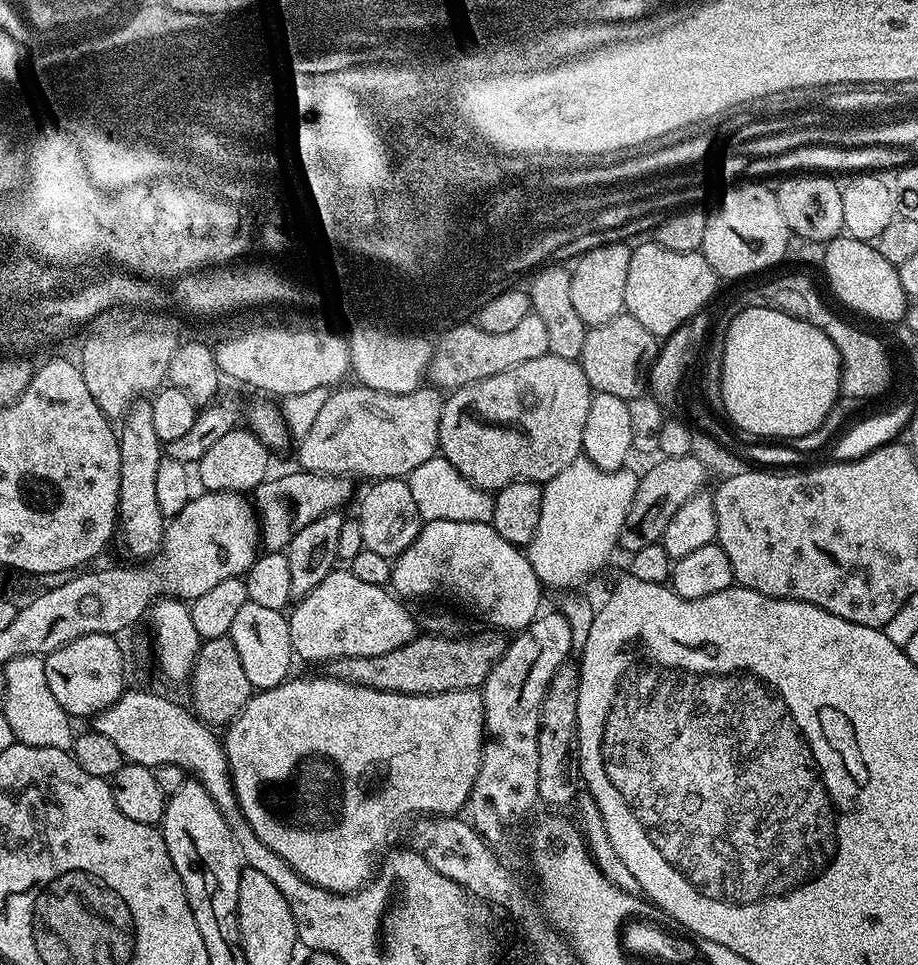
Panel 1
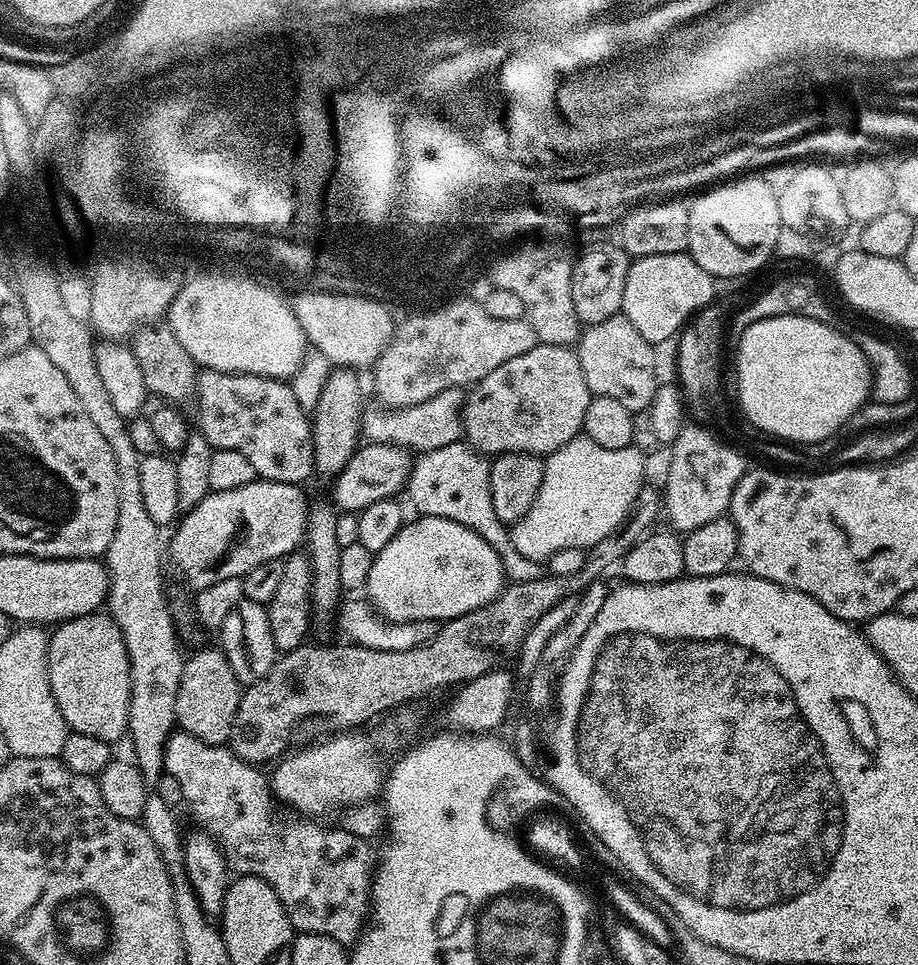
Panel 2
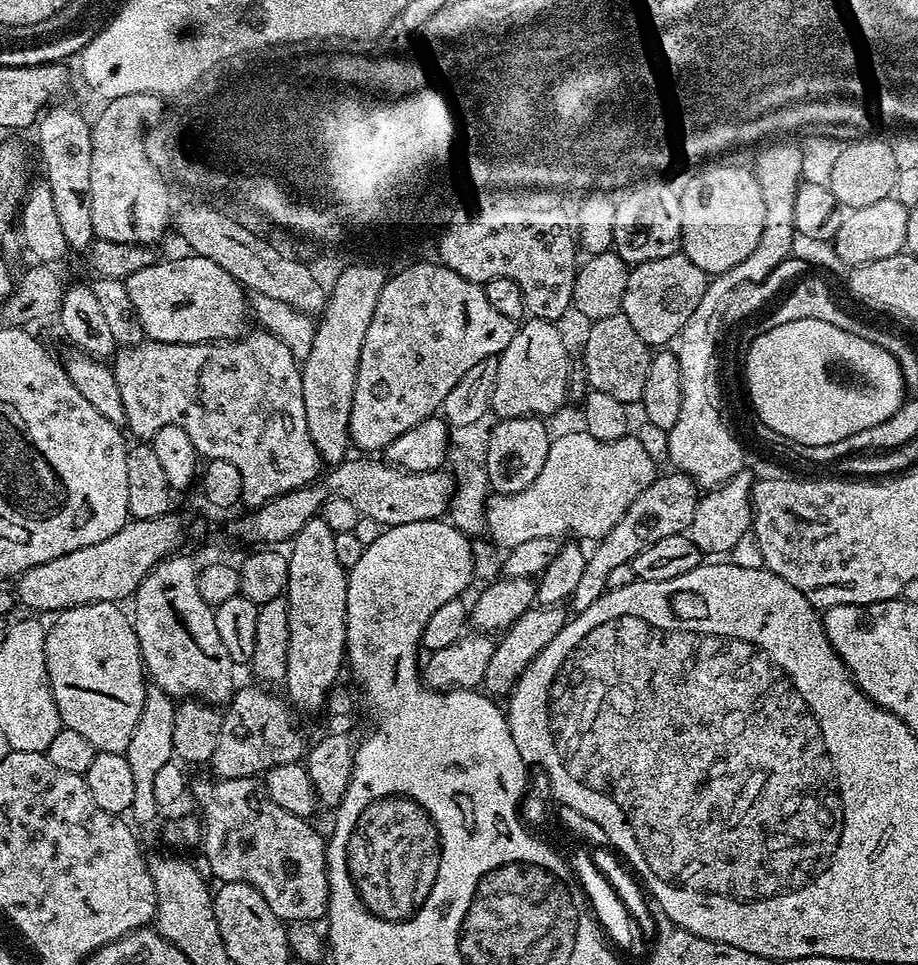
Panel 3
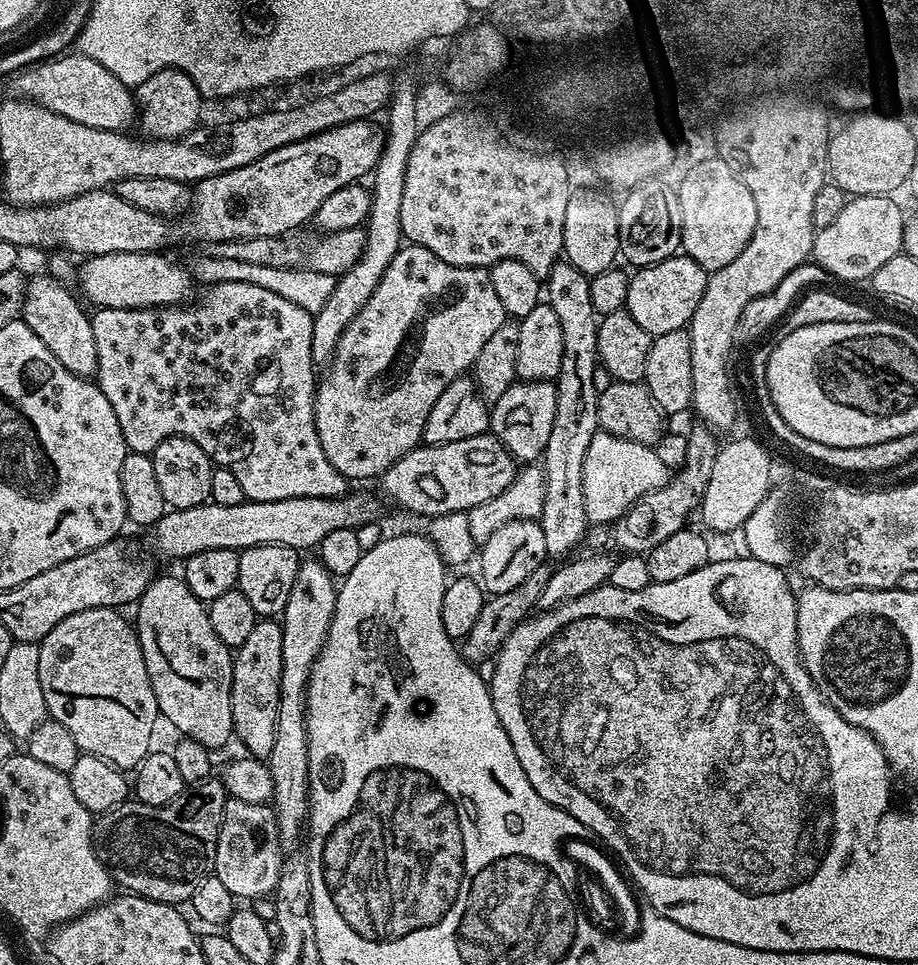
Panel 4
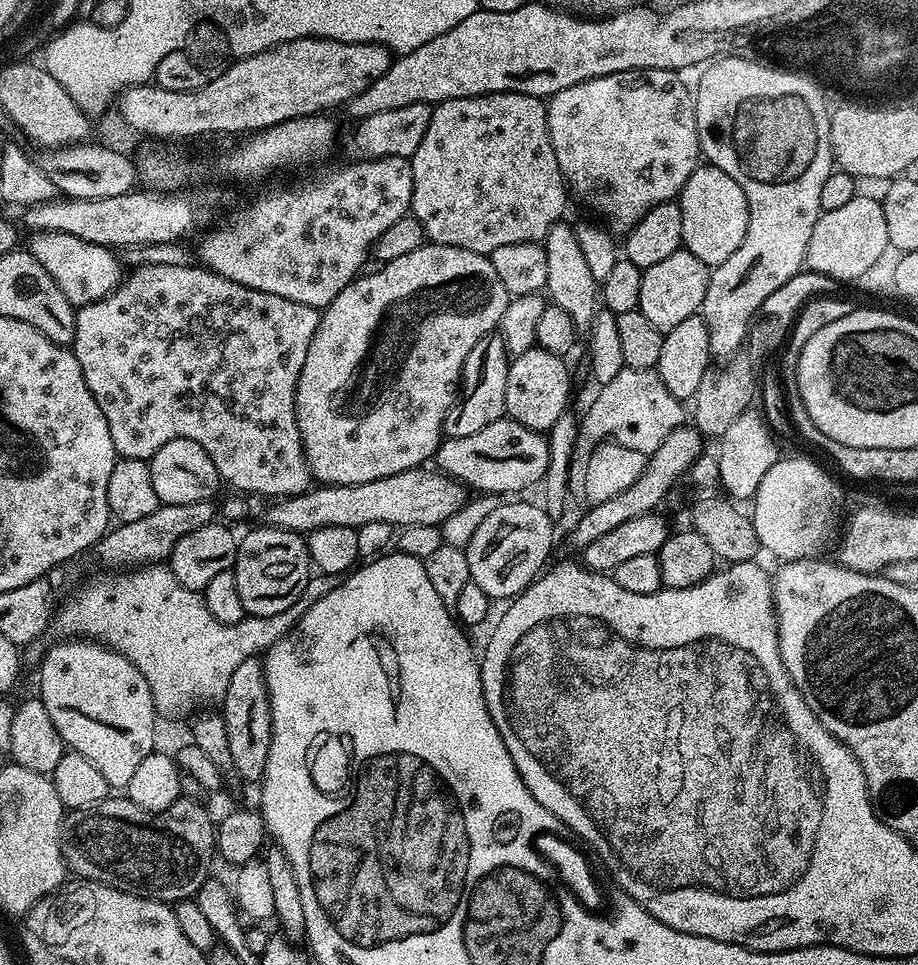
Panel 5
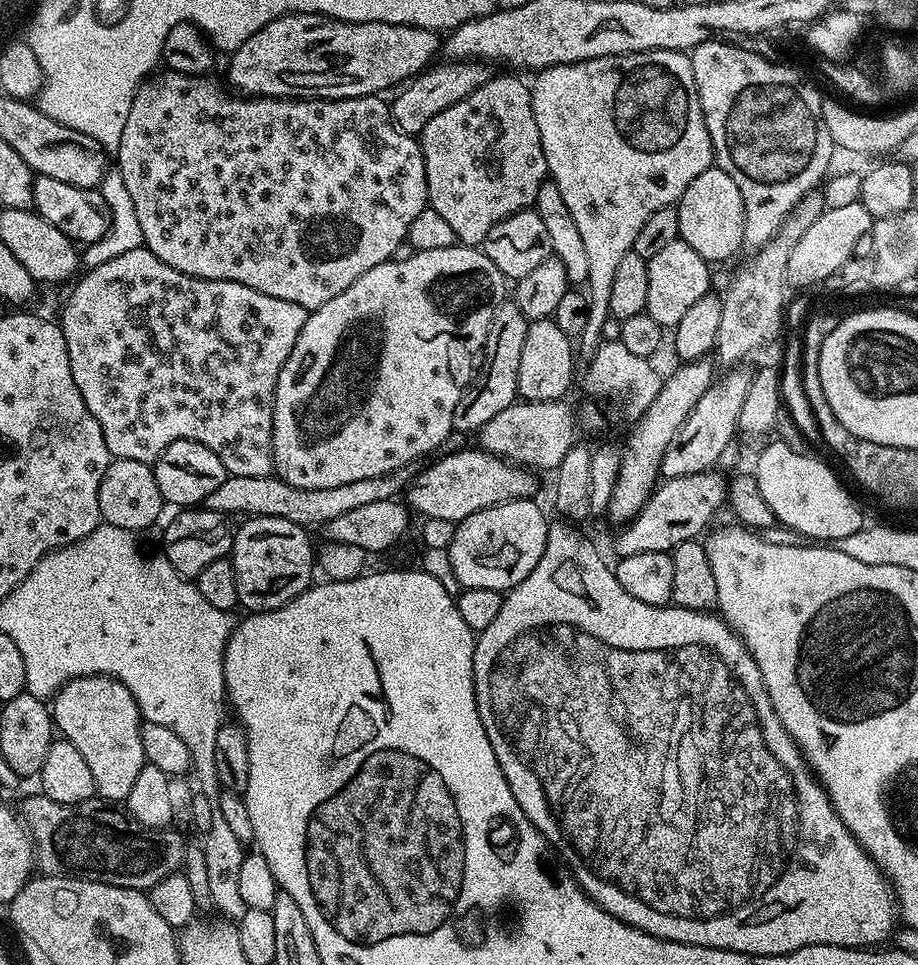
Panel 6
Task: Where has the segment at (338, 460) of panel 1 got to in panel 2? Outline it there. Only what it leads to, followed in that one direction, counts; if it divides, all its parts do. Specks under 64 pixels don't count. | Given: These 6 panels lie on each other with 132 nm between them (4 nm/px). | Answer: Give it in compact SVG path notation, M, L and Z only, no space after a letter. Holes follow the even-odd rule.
M464 388L442 390L442 394L434 394L434 398L426 398L426 402L418 402L409 408L365 407L362 417L362 436L373 444L393 444L399 448L407 448L413 453L421 454L438 447L447 446L461 439L464 431Z

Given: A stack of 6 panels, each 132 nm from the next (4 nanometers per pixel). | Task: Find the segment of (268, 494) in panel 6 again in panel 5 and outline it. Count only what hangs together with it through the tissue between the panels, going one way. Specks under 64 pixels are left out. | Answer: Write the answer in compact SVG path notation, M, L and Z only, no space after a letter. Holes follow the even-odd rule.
M212 500L186 502L182 506L161 504L154 514L146 514L146 518L138 518L138 522L117 523L105 532L94 549L94 555L100 560L113 560L120 570L135 570L141 566L158 564L171 557L178 538L190 534L190 530L198 530L198 526L213 523L217 516L218 508Z

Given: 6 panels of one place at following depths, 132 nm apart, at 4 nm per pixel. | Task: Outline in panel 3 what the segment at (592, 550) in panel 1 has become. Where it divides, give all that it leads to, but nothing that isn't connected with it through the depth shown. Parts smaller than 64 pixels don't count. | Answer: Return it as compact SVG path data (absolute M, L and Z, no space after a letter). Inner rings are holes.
M587 430L557 435L546 454L542 474L526 490L487 497L484 512L487 535L501 550L522 546L522 542L531 542L533 538L564 538L567 532L595 542L626 514L630 502L652 485L658 475L656 468L657 461L646 454L635 435L627 434L616 441L599 441Z

